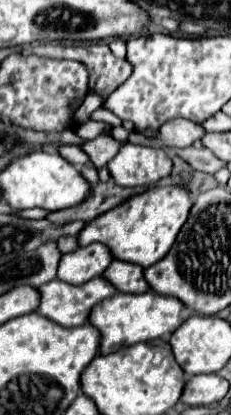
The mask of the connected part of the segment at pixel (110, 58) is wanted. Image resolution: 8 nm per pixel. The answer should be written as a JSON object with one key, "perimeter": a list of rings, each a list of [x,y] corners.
{"perimeter":[[[103,43],[93,45],[29,45],[23,49],[23,53],[37,53],[45,57],[57,57],[57,59],[73,59],[81,61],[89,67],[91,75],[91,91],[97,91],[101,95],[109,95],[113,89],[117,89],[129,75],[131,67],[127,59],[117,59],[111,49]]]}

